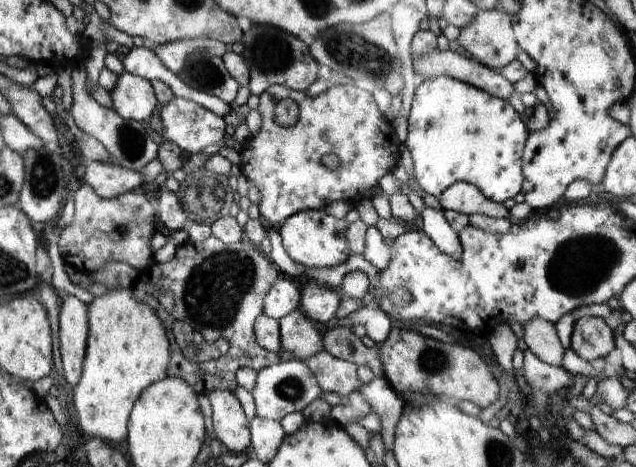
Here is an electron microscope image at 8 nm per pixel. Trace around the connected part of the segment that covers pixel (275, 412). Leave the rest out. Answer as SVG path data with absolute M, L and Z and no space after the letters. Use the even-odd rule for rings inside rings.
M290 360L260 369L256 373L254 389L250 391L256 405L256 417L280 422L286 415L302 412L310 403L323 395L312 371L303 361Z

